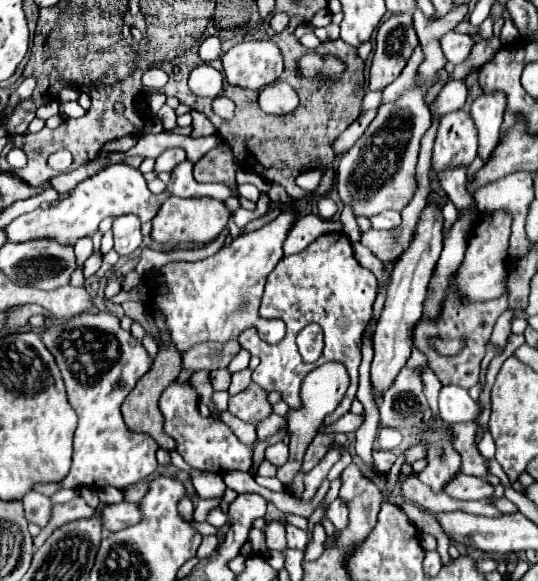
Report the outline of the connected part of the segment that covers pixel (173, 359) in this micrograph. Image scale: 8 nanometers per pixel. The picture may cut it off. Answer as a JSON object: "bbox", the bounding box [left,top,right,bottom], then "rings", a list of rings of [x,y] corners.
{"bbox":[122,314,180,451],"rings":[[[156,314],[154,316],[158,328],[160,328],[160,334],[162,334],[162,342],[164,346],[160,346],[160,352],[154,360],[154,364],[150,366],[150,370],[138,380],[138,384],[134,386],[134,390],[128,394],[128,398],[124,400],[122,404],[122,414],[124,414],[124,422],[126,426],[130,426],[132,432],[146,432],[150,434],[154,440],[158,443],[160,448],[164,448],[168,451],[176,449],[176,443],[173,438],[164,433],[164,416],[158,407],[158,398],[160,394],[166,390],[166,386],[170,386],[178,374],[180,374],[180,352],[174,350],[174,344],[170,342],[170,334],[166,334],[166,326],[162,322],[162,314]]]}

